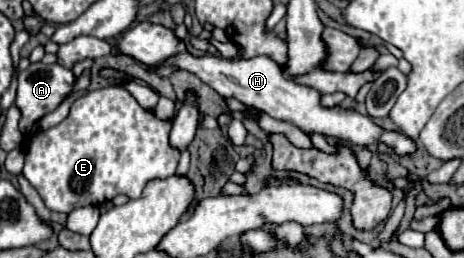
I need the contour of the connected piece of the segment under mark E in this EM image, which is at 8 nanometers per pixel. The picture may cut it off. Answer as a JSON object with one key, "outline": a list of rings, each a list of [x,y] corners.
{"outline":[[[124,87],[96,89],[78,97],[62,123],[28,137],[24,145],[22,175],[52,211],[70,213],[80,205],[102,205],[120,193],[136,199],[142,195],[142,189],[148,181],[172,177],[176,171],[180,153],[170,147],[168,133],[170,121],[160,121],[152,111],[142,109]]]}

